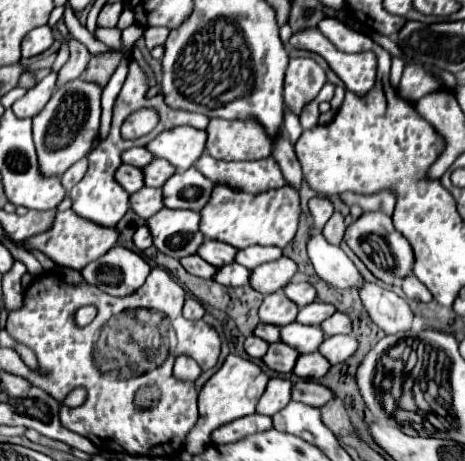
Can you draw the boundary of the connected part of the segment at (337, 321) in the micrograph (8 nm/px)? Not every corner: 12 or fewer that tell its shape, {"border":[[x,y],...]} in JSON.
{"border":[[334,312],[320,324],[326,336],[350,334],[352,322],[346,314]]}

